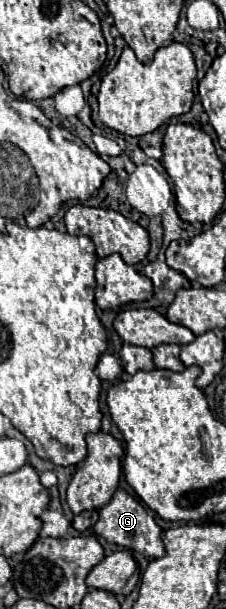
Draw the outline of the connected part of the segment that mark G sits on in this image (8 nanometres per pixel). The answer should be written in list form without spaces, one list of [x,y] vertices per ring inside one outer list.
[[[116,490],[112,500],[98,510],[98,522],[94,524],[94,534],[106,538],[112,544],[124,546],[128,550],[140,552],[148,558],[162,558],[164,556],[164,544],[162,544],[161,528],[156,524],[153,514],[144,508],[136,498],[132,498],[128,492],[124,490]]]

